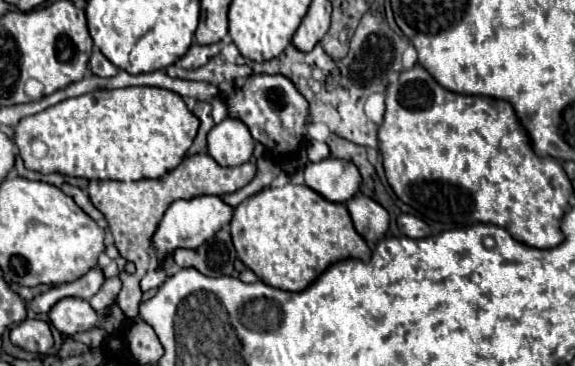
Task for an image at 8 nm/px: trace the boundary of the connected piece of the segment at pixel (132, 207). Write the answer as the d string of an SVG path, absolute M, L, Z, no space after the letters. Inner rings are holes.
M203 153L203 155L185 157L177 169L163 175L161 179L141 179L141 181L131 181L131 183L121 183L121 181L91 181L89 183L89 199L105 215L109 229L115 237L115 247L119 249L121 257L135 263L135 267L137 267L135 273L121 275L123 289L117 299L121 311L129 319L137 317L137 309L139 309L141 295L143 295L139 289L139 281L147 273L147 269L153 261L151 235L155 233L165 209L177 199L195 199L195 197L203 197L203 195L221 197L227 193L235 193L237 189L251 183L253 177L255 177L253 163L243 163L237 167L221 167L215 163L215 159L211 155Z

